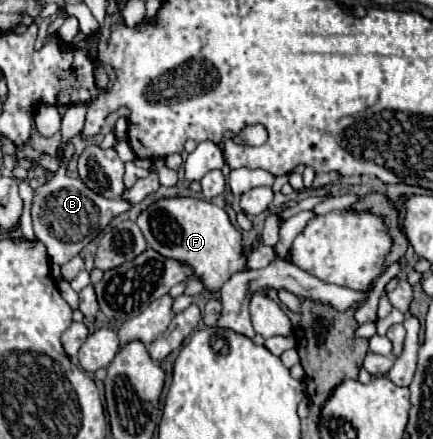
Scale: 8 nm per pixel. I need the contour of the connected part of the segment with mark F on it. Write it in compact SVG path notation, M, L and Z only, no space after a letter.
M164 198L144 210L136 224L152 250L190 266L192 278L198 278L212 294L218 292L232 274L246 268L248 256L244 254L242 234L230 224L228 214L216 204L196 198Z

